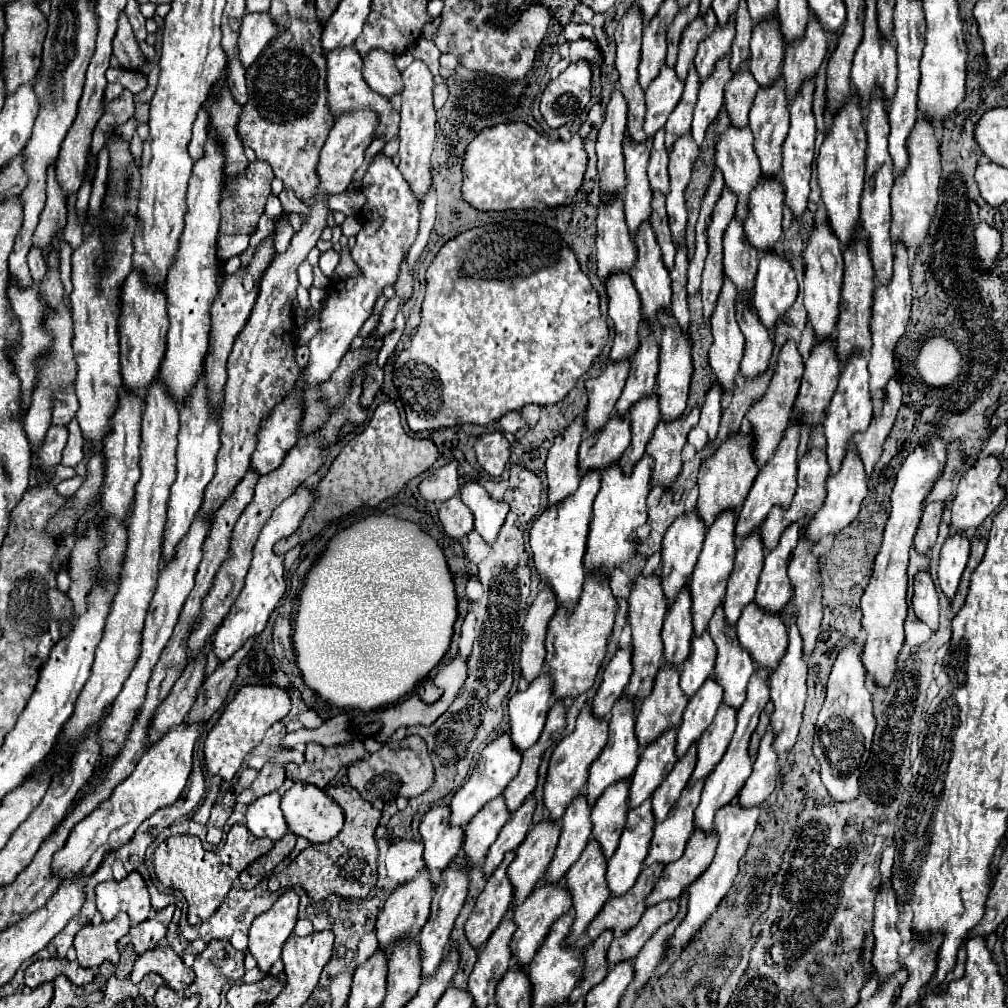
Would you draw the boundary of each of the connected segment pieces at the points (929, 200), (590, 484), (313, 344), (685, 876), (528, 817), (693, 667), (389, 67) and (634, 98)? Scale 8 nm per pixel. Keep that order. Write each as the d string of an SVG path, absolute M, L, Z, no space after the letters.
M918 120L910 140L908 140L908 154L910 164L904 174L894 180L892 190L892 244L904 244L906 250L916 254L920 244L926 240L930 222L934 220L934 208L938 206L938 184L940 184L940 142L936 140L934 126L926 120Z
M588 472L586 476L582 476L580 488L572 496L568 496L556 506L550 506L530 528L530 548L538 576L546 586L550 586L550 590L554 590L558 606L562 606L564 610L574 610L574 604L578 604L586 580L582 558L586 550L588 524L592 520L592 502L598 488L600 472Z
M378 152L364 178L362 178L362 194L366 196L366 204L360 210L362 230L358 232L356 246L352 248L352 258L360 266L362 274L356 278L346 278L332 282L326 288L328 300L322 308L320 322L322 330L310 340L310 362L306 366L304 382L324 382L338 368L342 356L348 352L352 338L358 334L362 324L370 318L372 308L386 286L394 286L400 274L400 262L406 258L410 246L414 244L420 228L420 202L414 198L410 184L402 178L398 166L384 152Z
M694 830L690 842L686 844L684 856L664 866L660 880L646 898L646 906L680 898L684 888L690 886L710 866L716 852L716 844L716 830L712 834L702 834L700 830Z
M530 796L530 798L526 798L526 802L510 816L510 820L504 824L504 828L500 830L500 834L498 834L498 840L490 846L490 850L488 850L488 856L486 856L486 862L484 862L484 874L486 874L486 878L488 876L492 876L492 872L496 870L496 866L502 862L502 858L504 858L504 854L506 852L510 852L510 850L516 850L522 842L524 842L524 838L526 838L526 834L528 834L528 830L530 830L530 824L532 824L532 812L534 812L534 798Z
M708 632L702 636L694 636L690 656L686 658L680 672L680 688L688 698L692 698L698 692L698 688L712 676L714 658L716 658L716 646L710 640Z
M372 50L364 58L364 80L384 98L402 94L402 74L394 64L394 56L386 54L384 50Z
M630 8L626 12L626 16L620 20L618 28L616 28L616 70L620 74L620 86L622 86L622 94L628 102L628 136L632 142L644 142L648 136L642 130L642 122L644 122L644 114L646 114L646 106L644 106L644 92L638 84L638 62L640 62L640 46L642 46L642 14L634 8Z

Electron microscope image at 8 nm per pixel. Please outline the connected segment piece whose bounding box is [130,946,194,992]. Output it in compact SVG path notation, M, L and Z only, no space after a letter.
M156 946L154 950L140 954L130 974L130 980L138 984L148 972L160 974L164 982L176 992L184 990L194 982L194 970L188 968L170 946Z

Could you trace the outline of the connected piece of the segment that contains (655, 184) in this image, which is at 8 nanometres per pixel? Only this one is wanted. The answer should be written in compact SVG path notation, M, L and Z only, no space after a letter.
M664 130L654 134L654 148L648 162L648 178L650 188L668 194L670 190L670 176L668 176L668 152L664 148Z

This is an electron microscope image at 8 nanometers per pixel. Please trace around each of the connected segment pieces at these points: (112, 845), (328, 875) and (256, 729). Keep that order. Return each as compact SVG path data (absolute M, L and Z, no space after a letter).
M184 722L176 728L170 728L170 732L162 740L152 744L134 768L134 772L114 788L110 798L102 802L78 826L74 826L66 840L66 846L54 854L52 870L62 878L70 878L72 874L94 874L104 858L104 852L116 850L118 846L122 846L122 842L126 844L146 818L150 818L156 810L174 804L192 772L192 750L202 730L204 722Z
M350 784L330 788L328 796L338 802L346 814L342 832L326 844L310 844L286 870L272 874L268 878L270 890L300 886L306 890L310 900L318 902L330 894L338 894L342 898L364 898L374 888L378 878L378 846L374 830L380 820L380 810L366 802Z
M242 686L234 700L226 706L216 726L208 732L204 742L204 760L210 774L218 774L222 780L232 780L240 770L246 754L254 750L274 722L280 722L290 712L292 700L286 690L278 686Z

